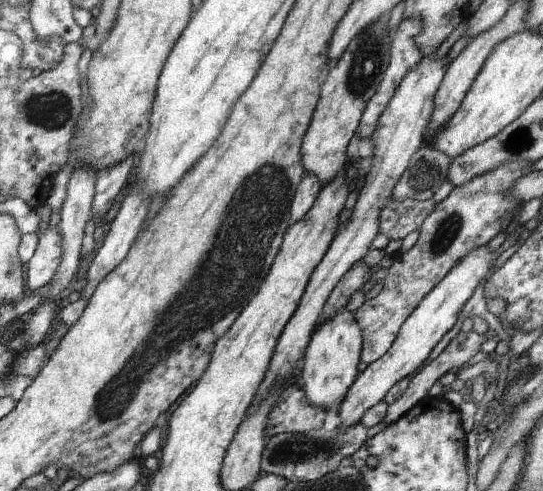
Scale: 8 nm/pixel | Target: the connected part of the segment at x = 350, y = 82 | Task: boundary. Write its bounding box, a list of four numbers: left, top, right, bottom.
[300,18,394,185]

